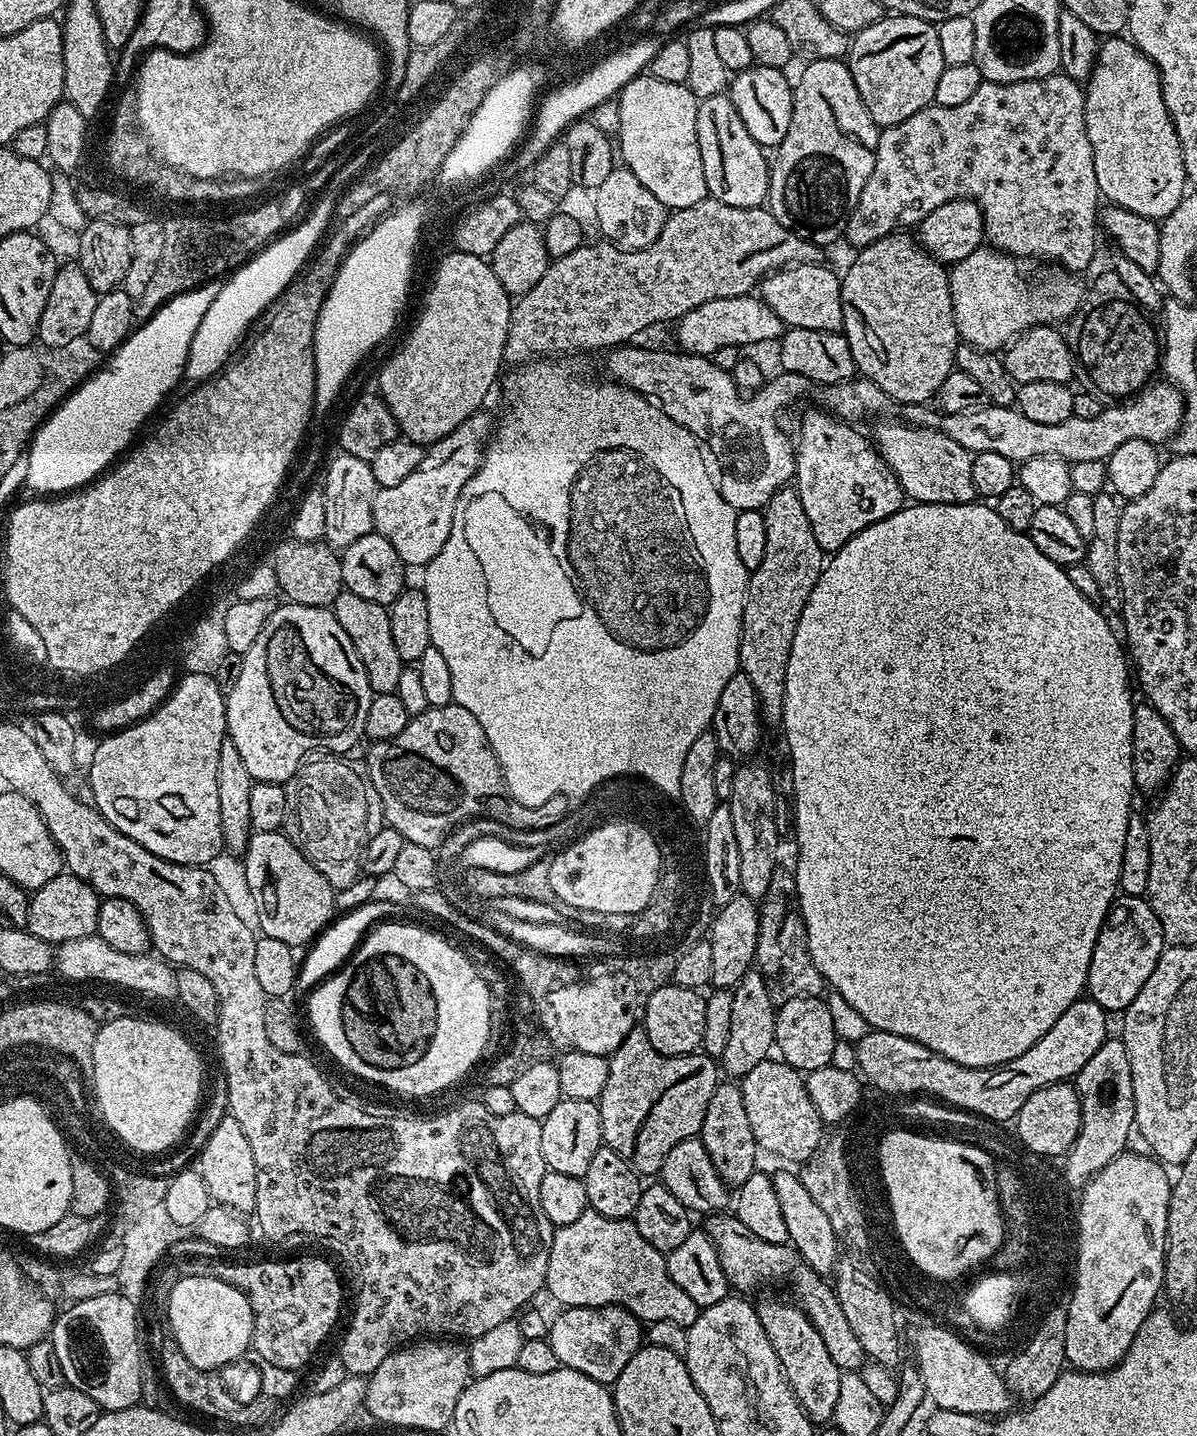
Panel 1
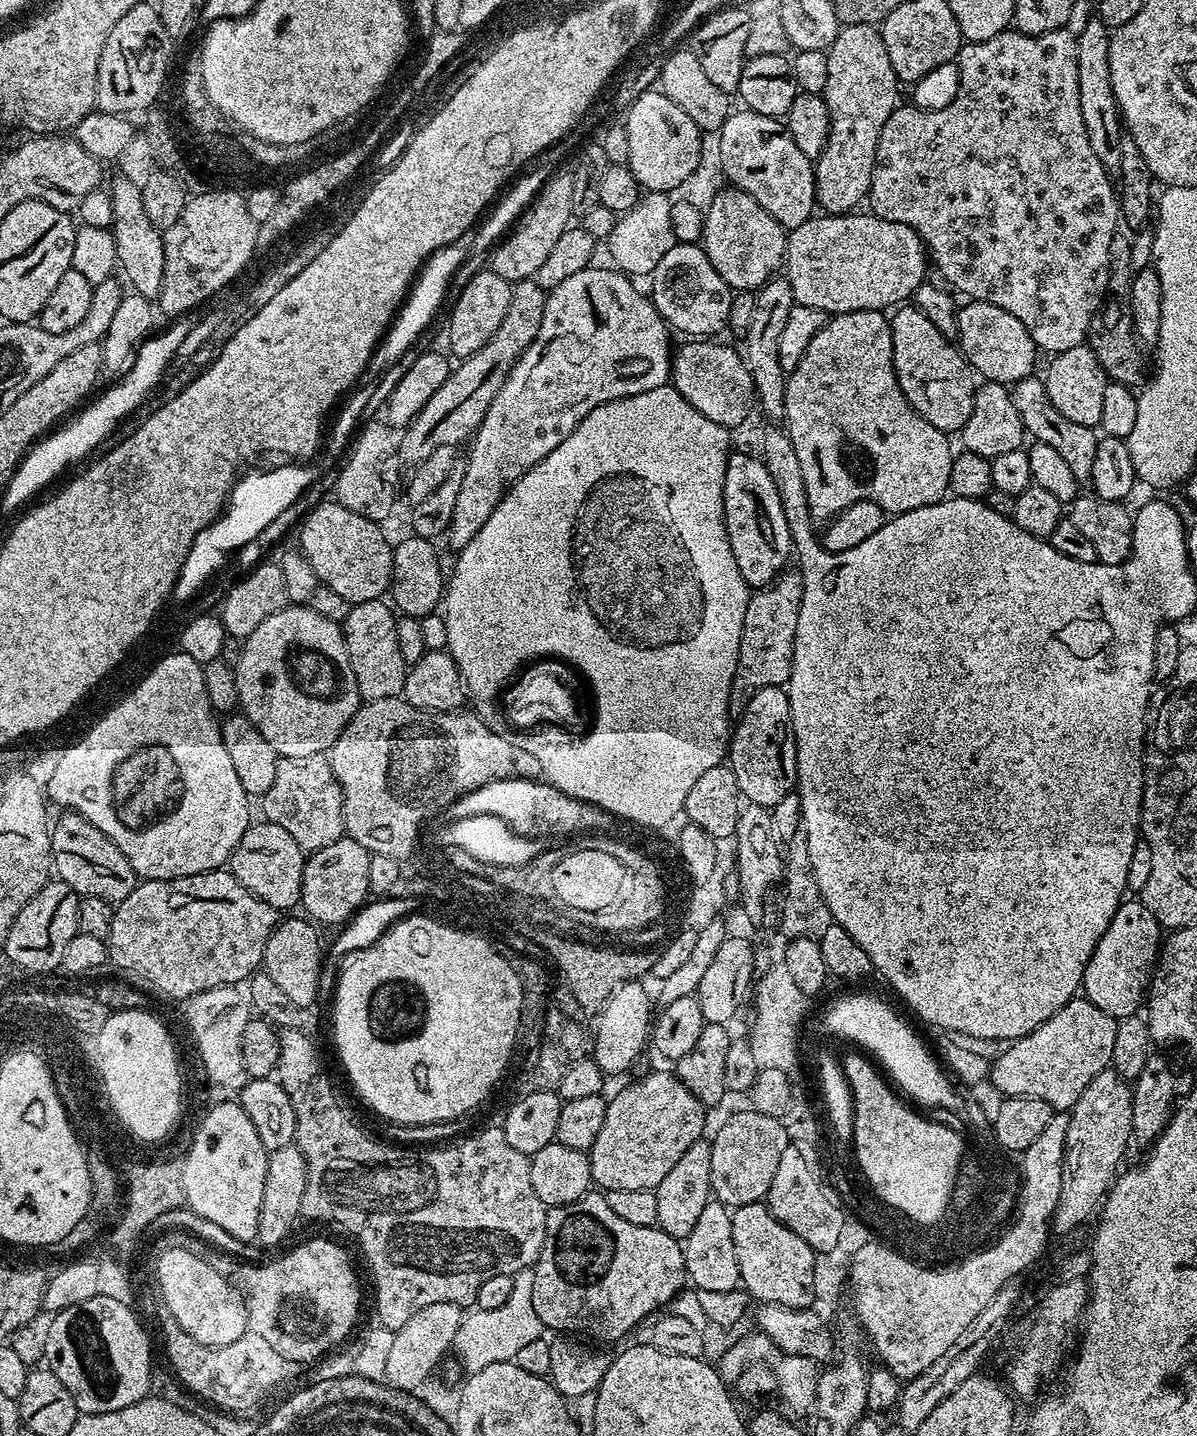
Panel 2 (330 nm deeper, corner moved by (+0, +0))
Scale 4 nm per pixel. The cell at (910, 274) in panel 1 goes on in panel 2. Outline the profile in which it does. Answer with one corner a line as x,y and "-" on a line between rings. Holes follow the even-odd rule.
900,306
891,313
892,365
902,394
919,416
945,434
959,434
974,410
978,376
964,353
947,340
915,306

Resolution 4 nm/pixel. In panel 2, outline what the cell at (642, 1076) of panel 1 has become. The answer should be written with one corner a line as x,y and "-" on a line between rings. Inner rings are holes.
671,1071
648,1072
641,1080
628,1084
616,1097
608,1100
606,1122
598,1130
598,1138
590,1149
592,1162
592,1183
597,1189
654,1190
666,1178
667,1172
678,1162
676,1146
680,1142
681,1154
686,1154
686,1144
701,1139
704,1133
705,1105
-
658,1104
682,1104
682,1106
658,1106
-
662,1108
662,1110
660,1110
-
656,1112
656,1114
654,1114
-
662,1112
662,1114
660,1114
-
648,1118
662,1118
664,1126
648,1136
640,1132
640,1122

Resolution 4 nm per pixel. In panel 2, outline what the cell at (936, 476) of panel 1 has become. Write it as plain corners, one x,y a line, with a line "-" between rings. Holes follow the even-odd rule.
883,311
841,312
825,322
822,330
818,330
818,334
814,334
810,346
806,346
806,354
800,360
796,371
787,377
782,420
786,425
794,451
798,454
798,463
802,468
802,479
805,483
808,501
811,504
811,513
817,521
830,522
838,513
845,512
847,508
863,500
874,502
886,514
899,514
936,504
949,495
948,483
950,482
954,449
948,445
949,437
945,433
939,432
934,426
930,426
930,422
926,422
926,418
919,416
902,394
902,390
898,386
896,371
892,365
892,326
889,317

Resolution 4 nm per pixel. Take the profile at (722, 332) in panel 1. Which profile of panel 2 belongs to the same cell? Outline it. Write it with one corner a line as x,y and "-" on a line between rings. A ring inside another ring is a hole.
589,266
578,270
578,274
573,274
571,278
566,278
563,282
558,282
558,286
554,286
547,293
546,306
542,314
542,326
538,326
538,334
530,342
530,346
525,352
516,359
516,365
512,368
512,373
504,379
504,384
498,390
494,402
490,402
490,410
486,410
480,427
471,437
470,445
472,444
472,449
468,452
468,465
464,468
464,477
461,478
460,484
458,483
456,501
452,511
452,522
446,529
448,544
453,550
459,550
468,545
470,538
474,538
474,534
478,534
478,530
482,530
482,526
486,524
486,518
490,518
490,514
494,514
498,502
504,497
510,485
522,474
530,471
538,462
542,462
542,458
546,458
546,454
550,454
555,448
562,446
562,442
566,442
566,438
580,425
582,418
586,418
586,414
590,414
590,410
594,410
611,400
621,400
627,396
642,394
646,390
658,390
658,386
669,383
672,374
674,343
672,344
671,338
668,337
670,335
668,323
660,317
660,312
654,307
651,299
645,293
643,296
631,284
633,281
627,275
612,266
607,266
608,268
596,267

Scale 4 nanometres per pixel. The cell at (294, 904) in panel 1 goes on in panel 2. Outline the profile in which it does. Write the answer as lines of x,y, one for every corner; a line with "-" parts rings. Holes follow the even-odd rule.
249,823
248,829
242,834
232,852
230,871
238,878
238,882
242,882
242,886
246,886
246,890
250,890
262,902
277,910
297,907
300,904
306,853
298,846
298,842
294,842
294,838
290,838
288,831
282,830
282,826
259,823

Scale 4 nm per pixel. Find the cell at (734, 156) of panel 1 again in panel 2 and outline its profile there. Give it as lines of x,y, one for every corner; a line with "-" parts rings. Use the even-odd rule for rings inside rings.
747,110
733,111
718,133
718,164
724,167
728,175
727,183
731,187
750,194
766,214
770,214
783,226
791,230
802,226
802,222
812,219
816,203
816,174
813,161
802,150
798,150
798,142
788,133
787,127
777,117
763,116

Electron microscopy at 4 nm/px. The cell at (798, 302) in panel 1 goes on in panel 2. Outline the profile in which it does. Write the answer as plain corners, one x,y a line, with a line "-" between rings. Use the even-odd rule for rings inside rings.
724,186
713,195
703,213
702,247
714,270
732,290
750,292
771,280
775,268
786,260
786,230
750,194

